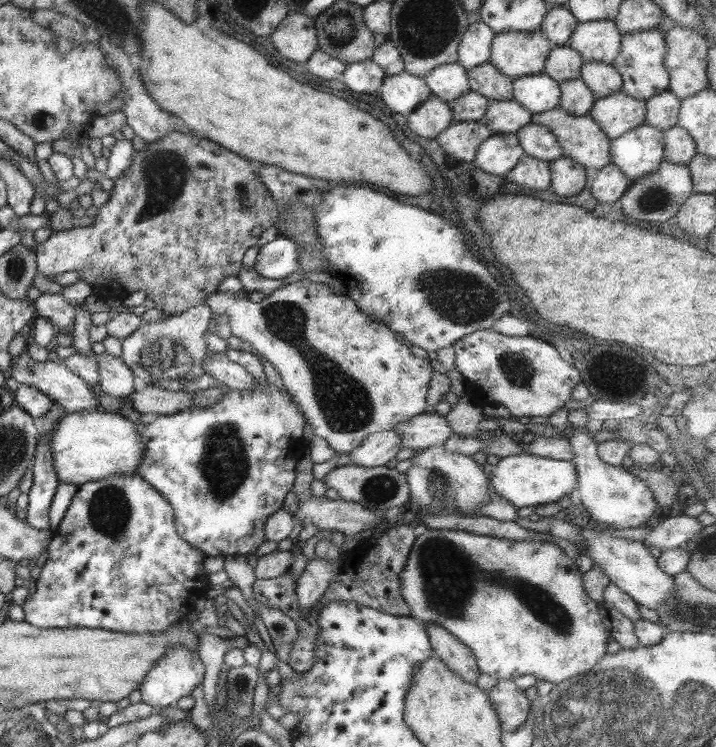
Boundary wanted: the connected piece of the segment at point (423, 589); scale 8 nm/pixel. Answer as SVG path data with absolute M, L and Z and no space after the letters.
M427 529L415 537L404 571L400 574L400 595L409 607L409 617L424 625L441 625L441 628L447 630L451 636L455 636L463 646L471 650L480 672L495 676L497 680L514 681L519 676L532 675L536 680L544 680L552 685L555 682L566 681L567 678L575 677L575 674L591 670L597 664L597 660L605 654L607 640L609 640L607 629L601 625L601 619L599 619L599 604L591 600L584 591L582 574L577 570L574 559L567 557L565 552L553 543L510 541L452 529Z

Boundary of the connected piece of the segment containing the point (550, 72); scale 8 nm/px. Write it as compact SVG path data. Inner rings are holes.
M567 44L552 46L544 62L543 73L557 82L579 79L583 64L579 53Z

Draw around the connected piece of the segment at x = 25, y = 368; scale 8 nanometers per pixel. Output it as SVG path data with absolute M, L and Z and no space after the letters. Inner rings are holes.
M26 349L14 360L11 360L5 373L6 377L11 377L19 384L35 388L48 396L54 403L60 405L65 413L83 412L83 410L101 410L99 401L87 387L88 384L73 374L62 362L46 359L44 362L33 361Z

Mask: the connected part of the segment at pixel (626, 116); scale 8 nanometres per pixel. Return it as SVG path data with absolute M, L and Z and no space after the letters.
M615 92L595 100L587 115L611 141L644 124L644 106L644 101Z

